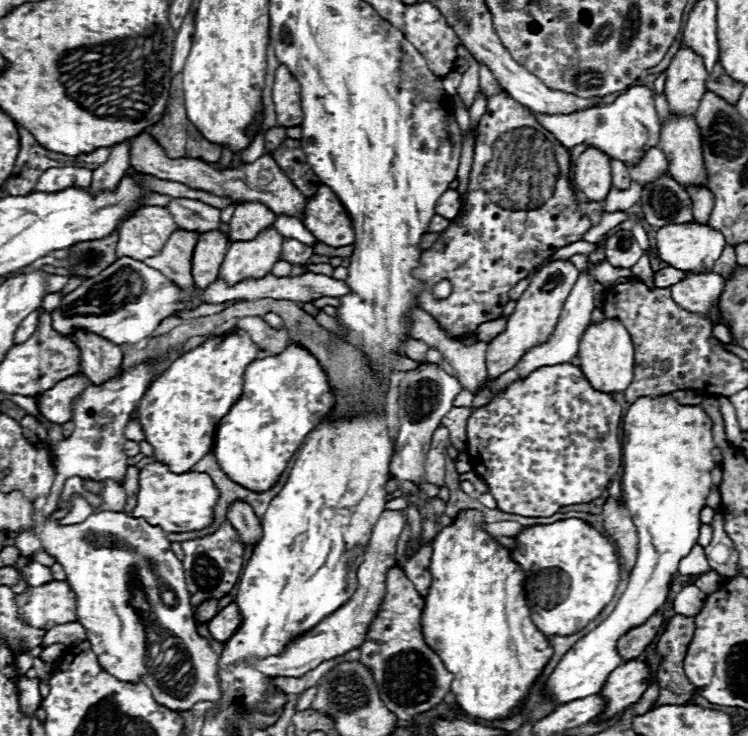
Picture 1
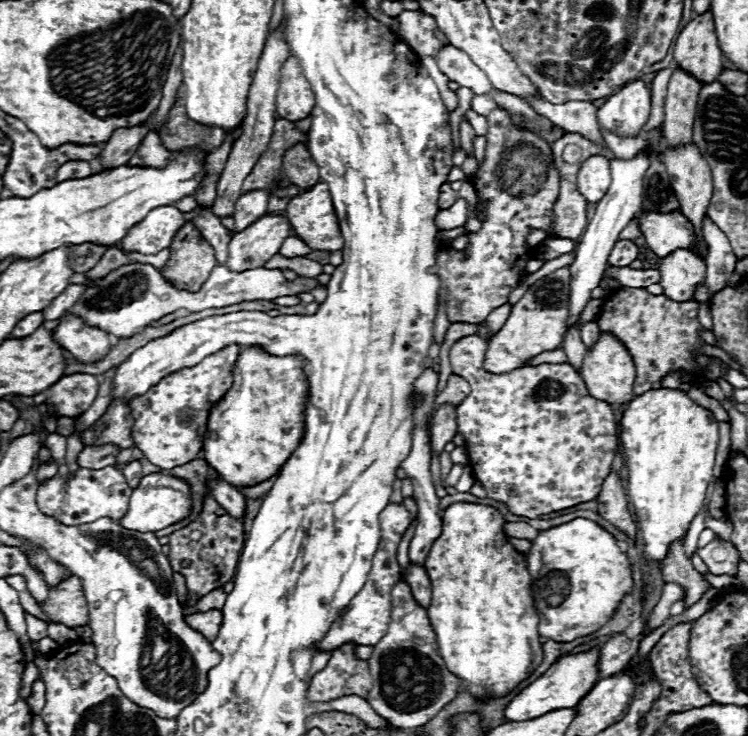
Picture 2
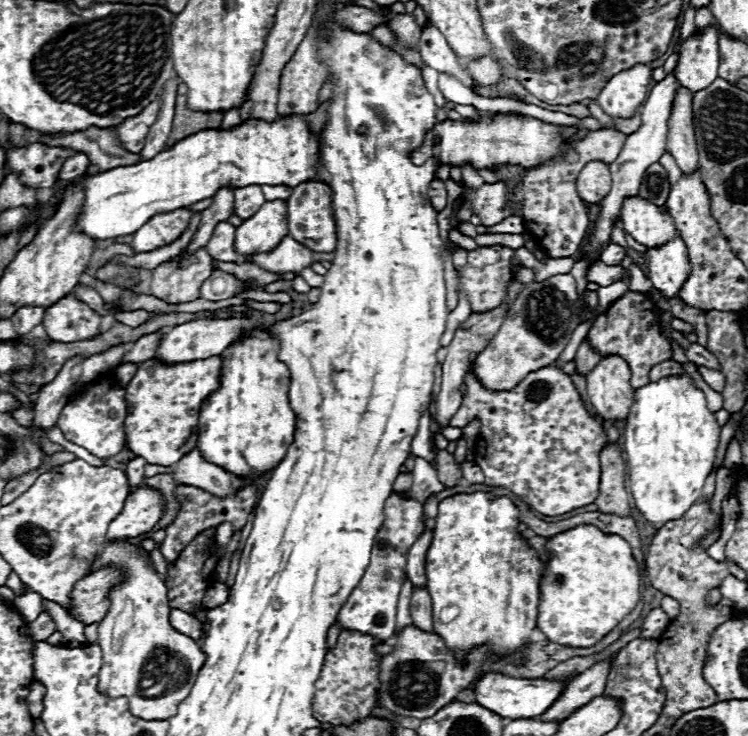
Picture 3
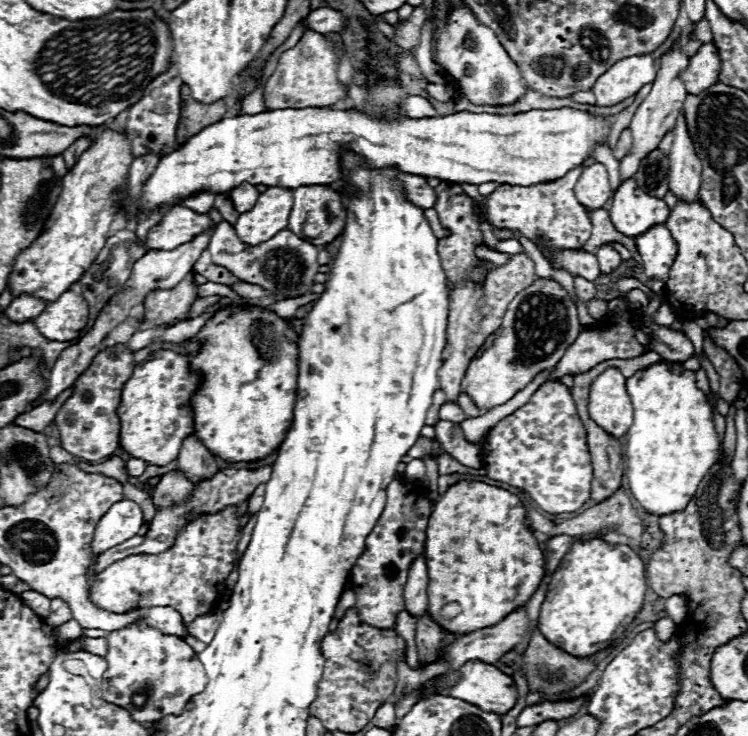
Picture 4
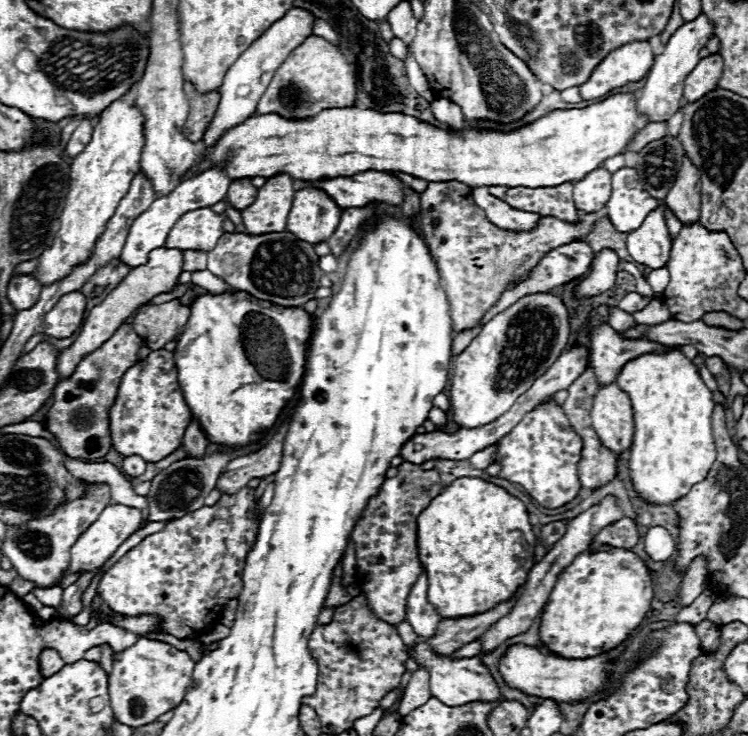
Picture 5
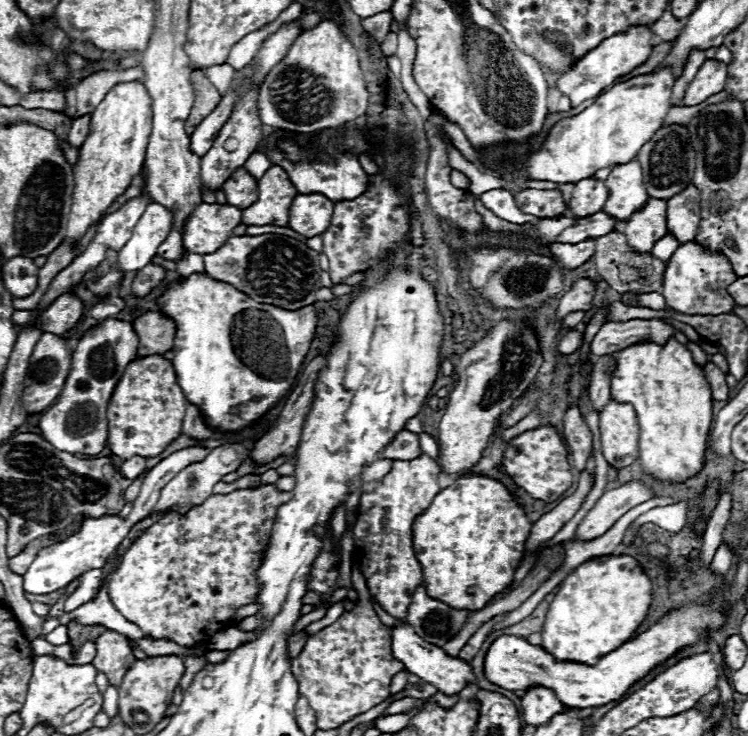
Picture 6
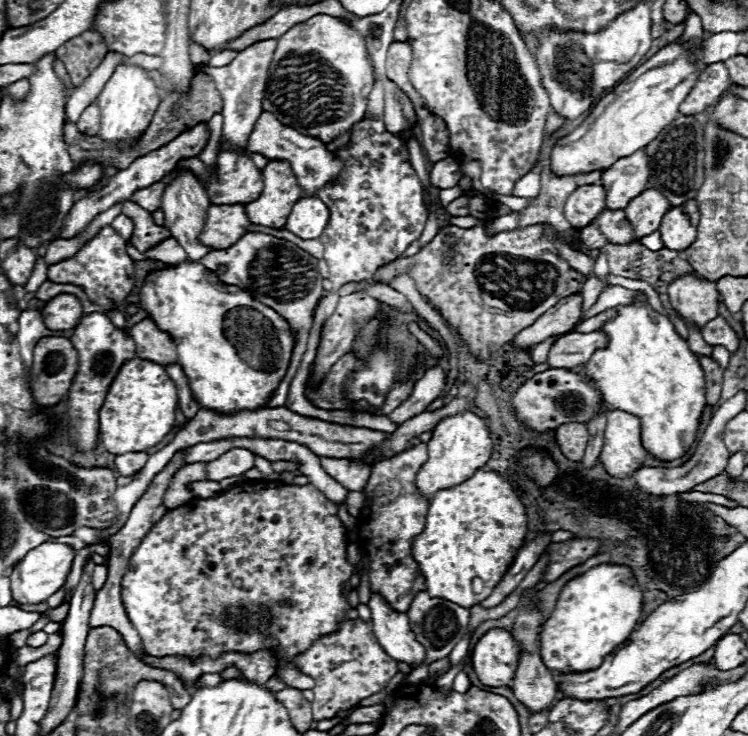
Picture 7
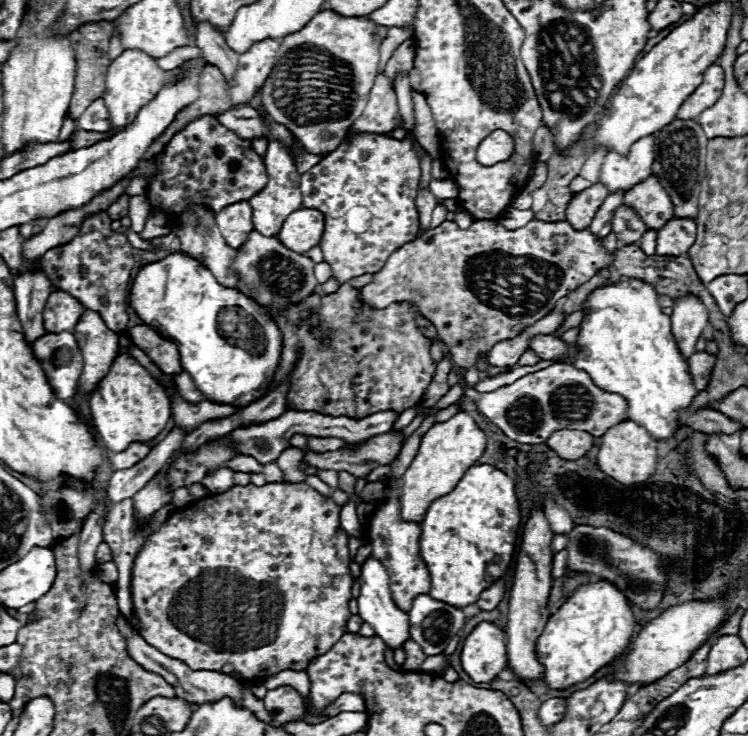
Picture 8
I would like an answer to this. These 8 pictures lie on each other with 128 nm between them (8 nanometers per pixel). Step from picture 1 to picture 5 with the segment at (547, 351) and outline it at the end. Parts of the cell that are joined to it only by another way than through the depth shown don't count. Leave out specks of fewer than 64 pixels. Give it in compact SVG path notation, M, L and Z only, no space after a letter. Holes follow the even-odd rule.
M700 14L696 20L686 22L684 26L680 26L674 32L674 36L666 42L662 54L658 54L654 58L654 66L652 66L652 70L648 74L648 80L646 80L646 86L642 88L640 98L638 98L638 112L648 116L650 122L666 122L682 106L684 78L698 64L698 52L708 42L708 38L712 34L714 34L714 28L712 28L710 20L704 14Z

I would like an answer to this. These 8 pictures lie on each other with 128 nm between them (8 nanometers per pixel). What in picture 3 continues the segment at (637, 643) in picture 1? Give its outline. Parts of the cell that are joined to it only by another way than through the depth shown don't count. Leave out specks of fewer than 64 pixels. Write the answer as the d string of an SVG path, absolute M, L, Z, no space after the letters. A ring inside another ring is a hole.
M612 658L604 662L596 662L586 672L576 676L562 692L562 696L542 716L538 716L538 720L564 720L572 712L576 712L576 708L588 704L588 700L600 696L604 692L610 666L612 666Z

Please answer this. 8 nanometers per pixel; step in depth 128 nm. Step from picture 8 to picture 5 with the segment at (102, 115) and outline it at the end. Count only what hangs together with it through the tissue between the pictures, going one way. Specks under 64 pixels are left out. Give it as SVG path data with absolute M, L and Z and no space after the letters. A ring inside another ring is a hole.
M82 120L78 124L78 128L72 132L72 136L70 136L68 144L66 144L66 154L70 158L78 156L84 150L84 146L88 144L90 138L92 138L92 124L90 124L90 120Z

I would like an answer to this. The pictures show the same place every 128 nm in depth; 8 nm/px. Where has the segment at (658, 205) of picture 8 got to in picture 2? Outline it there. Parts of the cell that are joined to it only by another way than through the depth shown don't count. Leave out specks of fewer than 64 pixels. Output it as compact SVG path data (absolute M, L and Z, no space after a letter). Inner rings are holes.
M676 250L660 262L660 286L670 300L692 300L694 290L706 278L706 264L688 250Z

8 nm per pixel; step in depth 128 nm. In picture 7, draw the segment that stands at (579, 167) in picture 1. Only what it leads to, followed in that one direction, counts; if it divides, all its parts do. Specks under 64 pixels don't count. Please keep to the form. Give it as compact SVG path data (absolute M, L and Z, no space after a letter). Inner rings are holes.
M584 184L570 194L564 206L564 214L574 228L584 228L604 208L606 208L606 190L598 184Z

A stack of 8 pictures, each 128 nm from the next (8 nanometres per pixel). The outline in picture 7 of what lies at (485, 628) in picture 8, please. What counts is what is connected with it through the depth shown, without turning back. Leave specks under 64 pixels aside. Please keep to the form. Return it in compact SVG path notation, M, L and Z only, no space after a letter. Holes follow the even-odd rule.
M502 628L488 630L472 650L472 666L480 682L494 688L510 686L518 668L520 650L520 644L510 632Z

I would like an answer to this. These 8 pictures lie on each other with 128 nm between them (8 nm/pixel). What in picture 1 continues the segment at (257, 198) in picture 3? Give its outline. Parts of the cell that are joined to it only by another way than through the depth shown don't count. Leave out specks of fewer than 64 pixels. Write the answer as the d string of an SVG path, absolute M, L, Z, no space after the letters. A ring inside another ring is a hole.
M244 202L236 206L236 212L228 224L230 228L230 240L252 240L256 238L262 230L274 226L276 216L274 212L264 206L262 202Z

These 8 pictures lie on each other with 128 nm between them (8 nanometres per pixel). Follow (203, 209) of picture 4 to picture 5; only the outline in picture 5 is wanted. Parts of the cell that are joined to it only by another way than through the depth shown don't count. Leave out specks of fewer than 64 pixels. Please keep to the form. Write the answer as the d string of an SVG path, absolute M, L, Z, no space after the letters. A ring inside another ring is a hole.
M210 168L210 170L204 170L202 174L190 178L190 180L184 180L180 182L168 196L160 196L156 198L146 212L142 212L134 222L132 222L132 228L130 228L130 234L128 234L128 240L126 240L126 246L122 250L122 262L126 262L130 268L134 266L140 266L148 260L148 254L154 250L154 248L162 248L164 246L164 240L168 236L168 232L172 230L174 222L190 212L190 210L196 210L196 208L210 208L214 206L216 202L224 200L226 198L226 192L228 192L228 186L230 186L230 180L226 176L224 170L220 168Z

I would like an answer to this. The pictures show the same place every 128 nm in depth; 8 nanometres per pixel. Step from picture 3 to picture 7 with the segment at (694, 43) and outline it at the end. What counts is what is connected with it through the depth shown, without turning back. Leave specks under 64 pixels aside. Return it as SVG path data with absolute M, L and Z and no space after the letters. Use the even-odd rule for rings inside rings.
M716 62L704 68L700 72L700 80L696 82L696 88L684 98L684 104L680 104L680 112L686 116L700 114L706 106L710 106L730 84L728 70L724 62Z

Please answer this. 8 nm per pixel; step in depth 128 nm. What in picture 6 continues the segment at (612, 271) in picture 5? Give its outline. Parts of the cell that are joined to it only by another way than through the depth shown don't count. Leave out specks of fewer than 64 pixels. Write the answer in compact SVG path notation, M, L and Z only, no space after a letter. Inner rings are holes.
M590 278L576 280L572 288L562 296L554 318L564 318L566 314L576 312L576 310L590 310L594 294L596 294L596 284Z

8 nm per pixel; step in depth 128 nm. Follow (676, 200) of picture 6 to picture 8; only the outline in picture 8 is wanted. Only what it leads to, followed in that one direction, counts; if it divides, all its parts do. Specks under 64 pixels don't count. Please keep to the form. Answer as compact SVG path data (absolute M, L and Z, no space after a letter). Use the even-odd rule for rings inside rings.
M672 218L664 228L658 230L656 254L660 256L682 256L696 240L694 218Z

